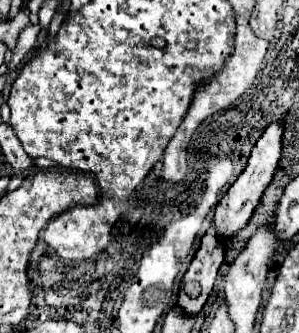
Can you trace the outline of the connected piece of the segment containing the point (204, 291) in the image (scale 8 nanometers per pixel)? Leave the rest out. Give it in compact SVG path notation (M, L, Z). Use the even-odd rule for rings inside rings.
M209 228L201 238L201 246L181 282L177 304L185 312L197 314L207 302L207 296L211 294L217 278L217 270L225 260L225 252L227 248L223 248L219 240L215 240L215 228Z

